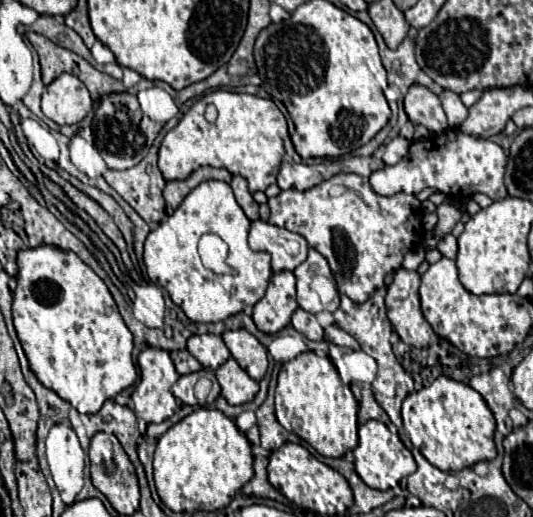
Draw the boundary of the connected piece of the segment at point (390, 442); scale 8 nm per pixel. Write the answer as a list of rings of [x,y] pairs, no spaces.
[[[366,421],[358,427],[358,445],[354,449],[354,465],[356,473],[364,479],[364,483],[372,489],[392,489],[394,485],[400,485],[400,481],[416,471],[416,463],[412,453],[406,449],[406,445],[400,441],[398,435],[392,435],[388,427],[382,421]]]

